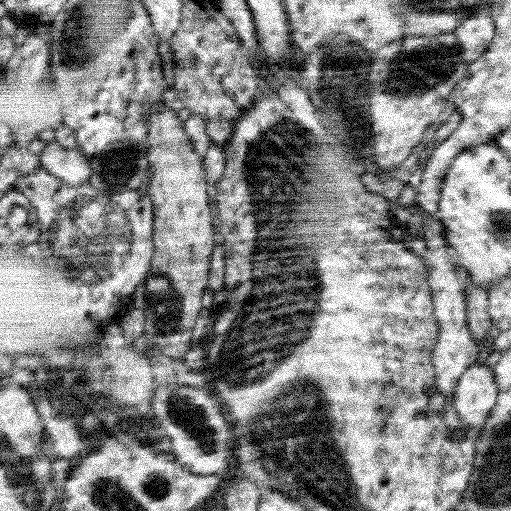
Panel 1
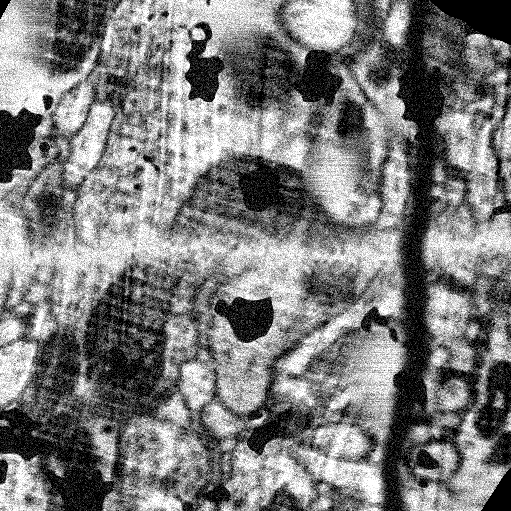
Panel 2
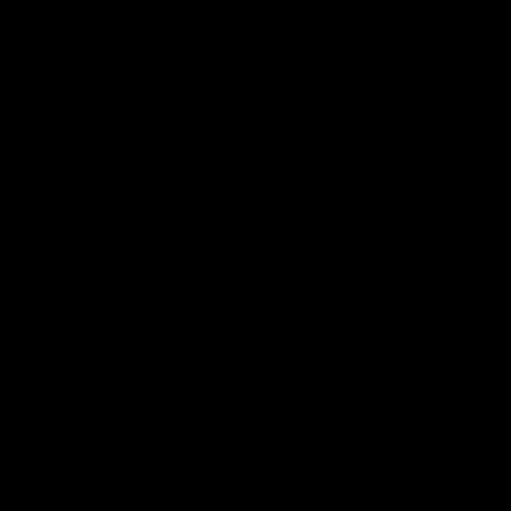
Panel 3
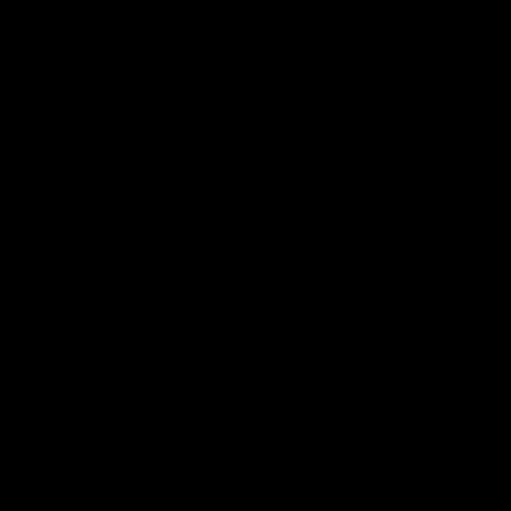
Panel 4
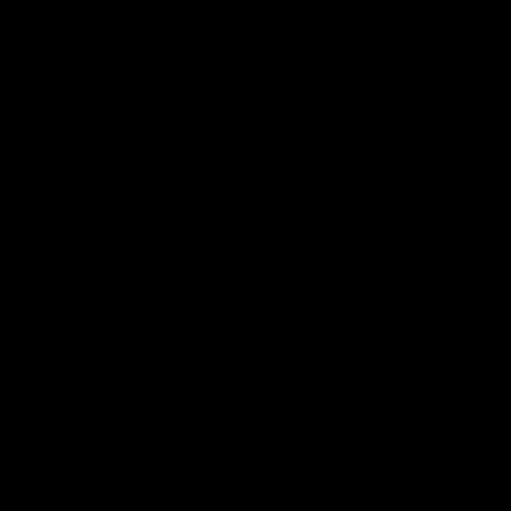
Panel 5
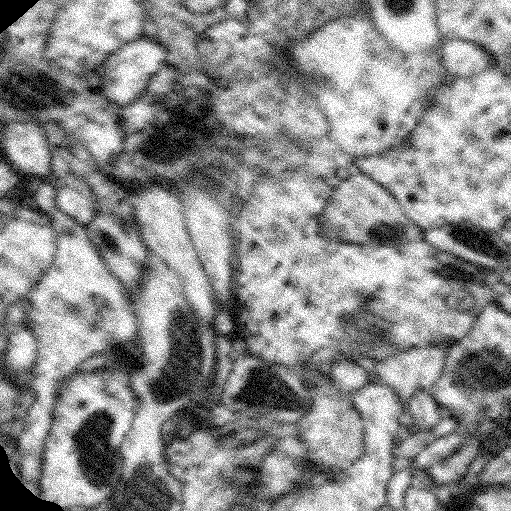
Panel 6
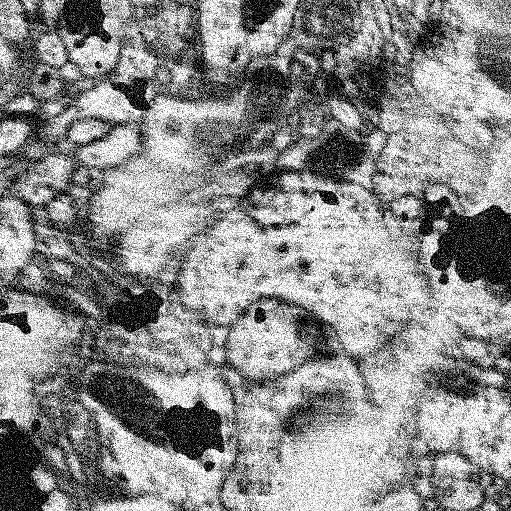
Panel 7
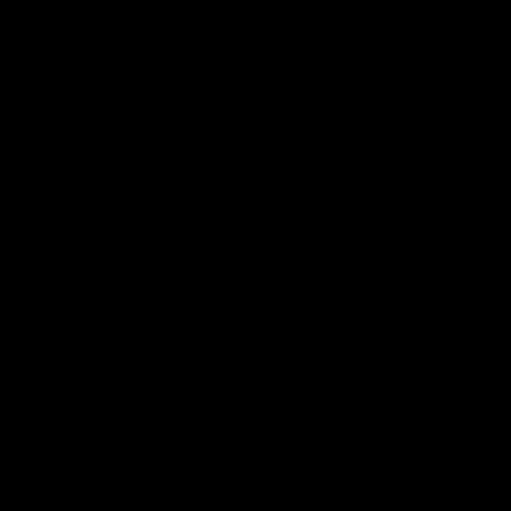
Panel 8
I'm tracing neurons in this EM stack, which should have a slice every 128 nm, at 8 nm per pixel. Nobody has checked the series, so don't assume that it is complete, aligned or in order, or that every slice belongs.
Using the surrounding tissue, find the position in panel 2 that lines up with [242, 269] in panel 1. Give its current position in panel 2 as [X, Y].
[199, 269]

